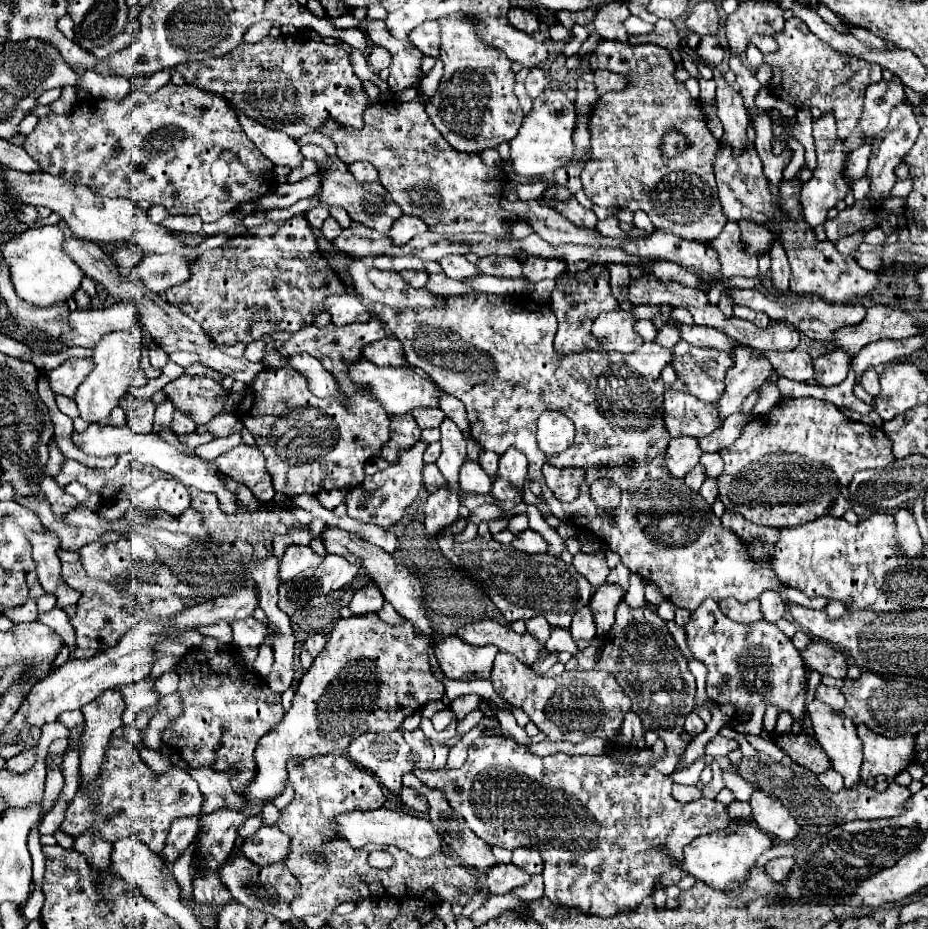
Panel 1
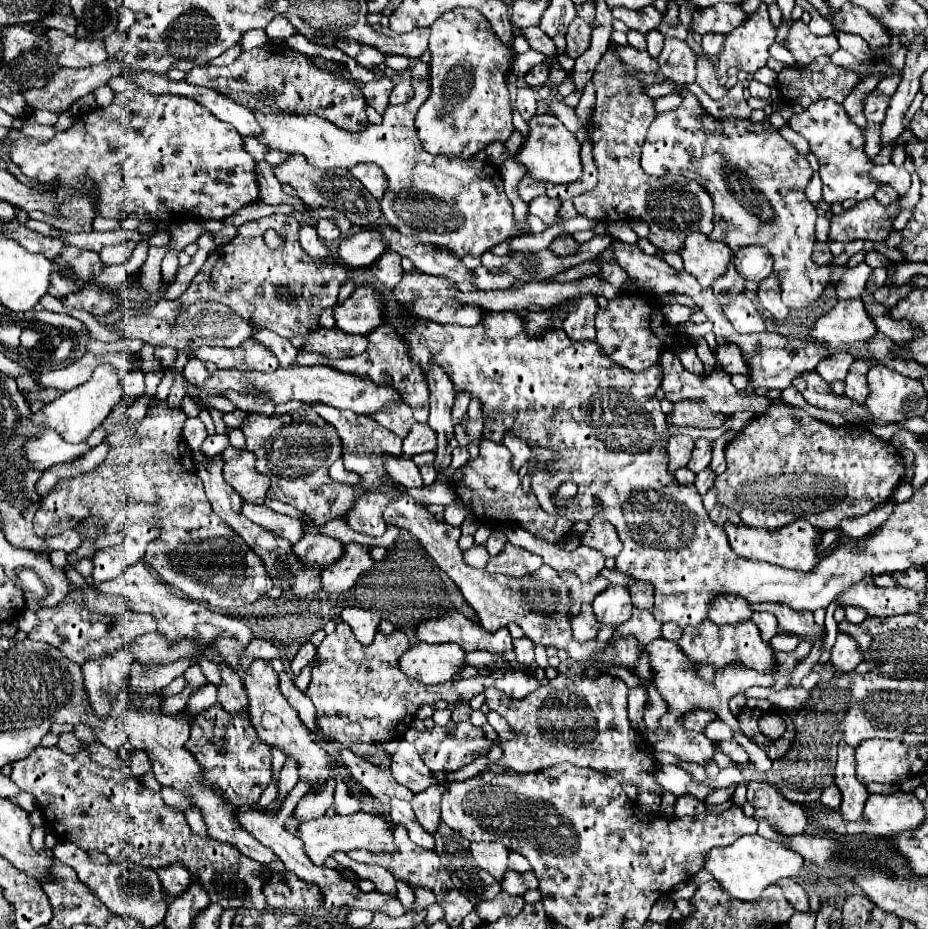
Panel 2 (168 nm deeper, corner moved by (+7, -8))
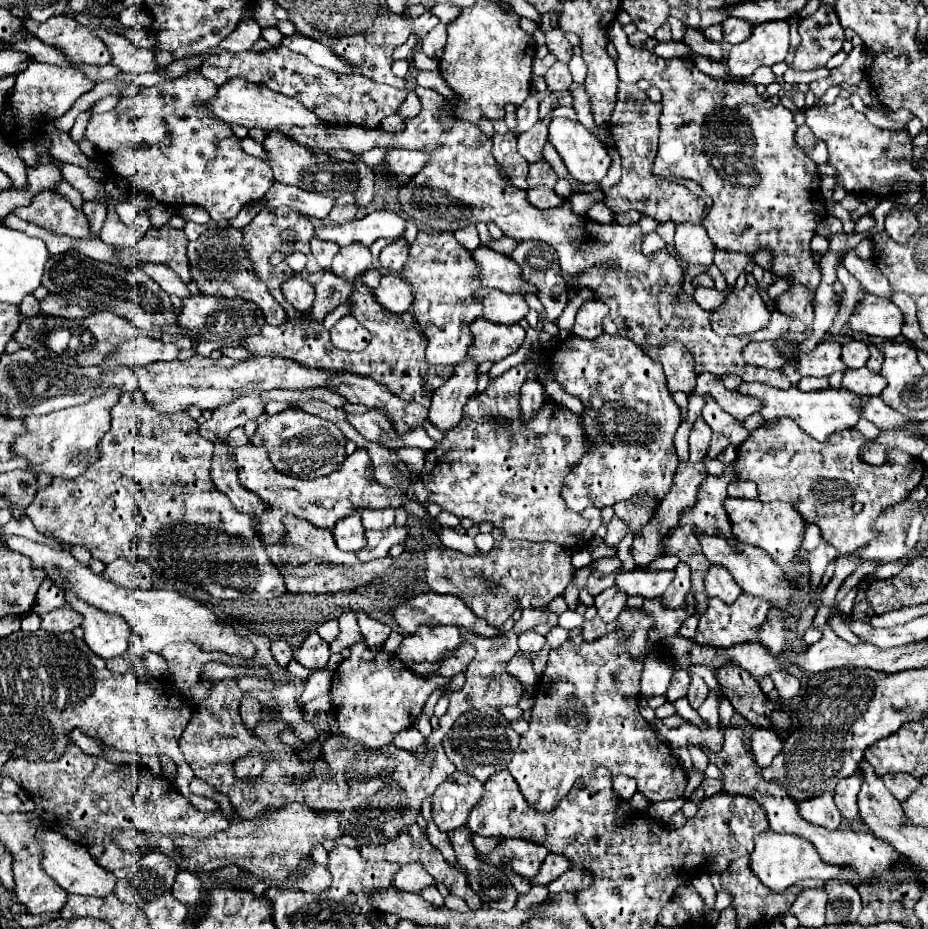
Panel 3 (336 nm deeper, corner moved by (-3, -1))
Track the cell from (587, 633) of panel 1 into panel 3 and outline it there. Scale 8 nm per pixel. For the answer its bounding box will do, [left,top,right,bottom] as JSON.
[594,588,626,622]

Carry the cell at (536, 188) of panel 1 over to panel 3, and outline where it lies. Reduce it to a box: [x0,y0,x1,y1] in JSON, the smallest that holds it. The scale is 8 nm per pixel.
[528,160,559,189]

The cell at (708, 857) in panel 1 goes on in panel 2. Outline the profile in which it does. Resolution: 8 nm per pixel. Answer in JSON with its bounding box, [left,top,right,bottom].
[704,835,804,901]

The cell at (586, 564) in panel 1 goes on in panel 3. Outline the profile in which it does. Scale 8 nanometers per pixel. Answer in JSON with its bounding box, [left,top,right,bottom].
[604,518,628,546]

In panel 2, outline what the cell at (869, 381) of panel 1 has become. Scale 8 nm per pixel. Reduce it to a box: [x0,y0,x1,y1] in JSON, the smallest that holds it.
[846,359,868,403]

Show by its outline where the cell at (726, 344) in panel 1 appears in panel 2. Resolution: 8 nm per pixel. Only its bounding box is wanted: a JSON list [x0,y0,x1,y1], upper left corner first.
[714,345,748,375]

